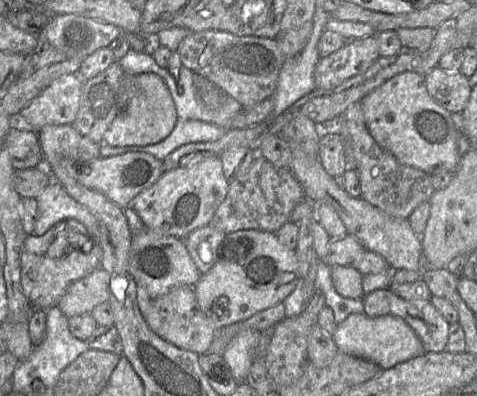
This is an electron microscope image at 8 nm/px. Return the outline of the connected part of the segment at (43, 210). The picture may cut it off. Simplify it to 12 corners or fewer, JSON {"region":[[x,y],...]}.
{"region":[[57,182],[38,195],[32,234],[41,236],[66,219],[85,228],[100,220]]}

